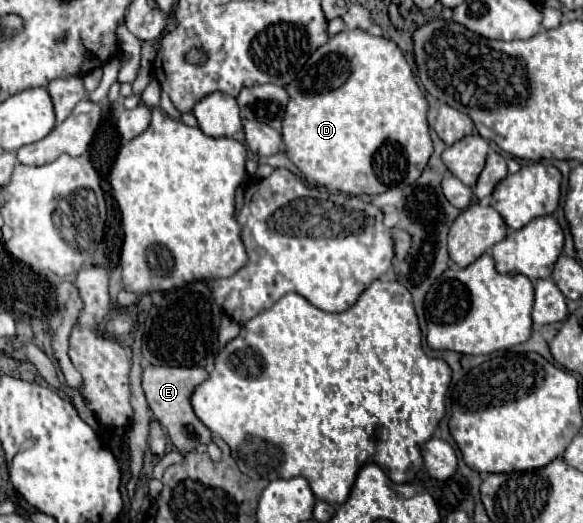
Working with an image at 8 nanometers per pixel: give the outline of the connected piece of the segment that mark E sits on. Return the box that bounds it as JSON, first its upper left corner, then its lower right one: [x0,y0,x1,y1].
[142,366,210,452]

